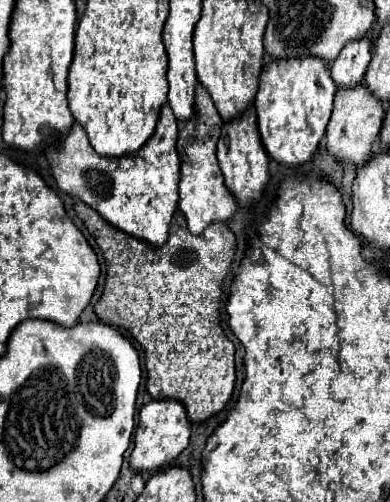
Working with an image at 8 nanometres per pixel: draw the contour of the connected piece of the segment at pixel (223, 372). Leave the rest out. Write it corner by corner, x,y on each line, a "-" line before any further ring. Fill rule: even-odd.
84,203
74,205
76,215
86,223
88,231
94,235
98,247
104,251
108,265
108,277
104,283
104,293
94,305
98,319
112,327
126,329
144,349
148,383
146,389
152,399
174,399
186,407
188,419
200,423
216,415
226,407
234,393
236,371
234,371
234,343
224,335
220,325
220,305
222,305
222,285
230,273
230,265
236,253
236,237
224,225
210,225
204,235
196,237
188,231
184,215
176,211
170,237
160,249
152,249
146,241
140,241
124,231
118,231
114,225
104,221
92,207

